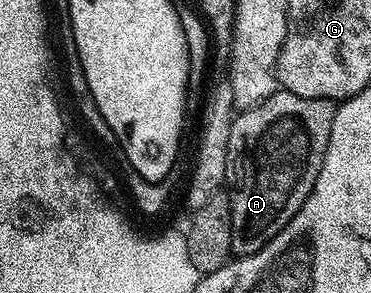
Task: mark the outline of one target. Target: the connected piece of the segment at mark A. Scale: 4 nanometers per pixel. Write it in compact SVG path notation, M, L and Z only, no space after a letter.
M279 88L268 99L251 109L241 110L235 116L228 135L228 163L226 179L228 182L228 200L230 202L230 218L232 219L231 254L235 258L247 257L260 247L264 247L304 207L304 199L312 191L316 183L316 175L320 175L320 167L324 163L324 155L328 151L328 139L332 135L335 102L320 99L308 99L300 95L292 95L287 89Z

